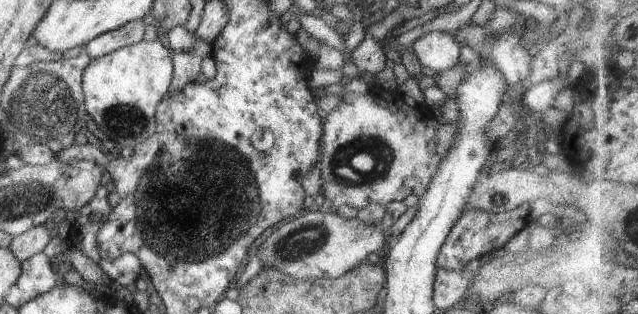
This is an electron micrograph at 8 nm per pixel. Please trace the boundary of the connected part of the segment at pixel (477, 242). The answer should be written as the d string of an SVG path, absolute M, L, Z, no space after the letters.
M520 204L513 210L490 213L485 211L462 212L448 231L436 255L436 267L446 270L464 271L464 265L471 259L494 252L522 229L529 219L528 204Z

